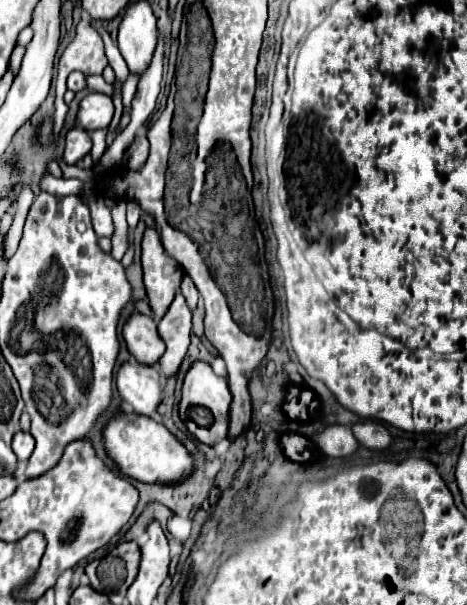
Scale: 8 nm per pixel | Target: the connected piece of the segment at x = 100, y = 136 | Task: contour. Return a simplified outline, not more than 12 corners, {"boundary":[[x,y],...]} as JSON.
{"boundary":[[107,130],[91,132],[93,160],[105,152]]}

